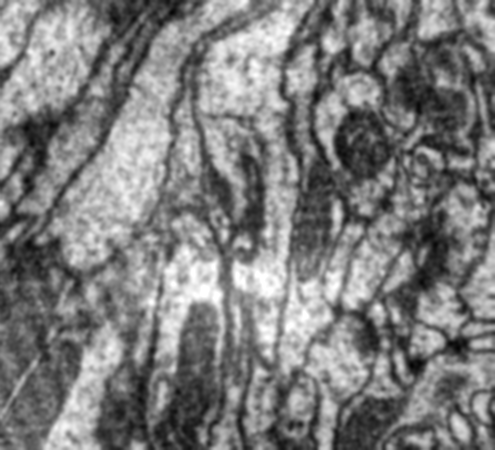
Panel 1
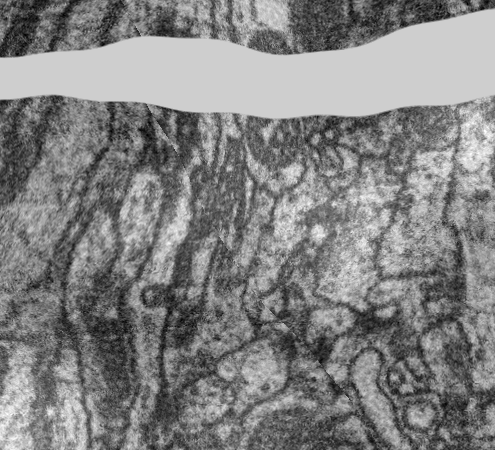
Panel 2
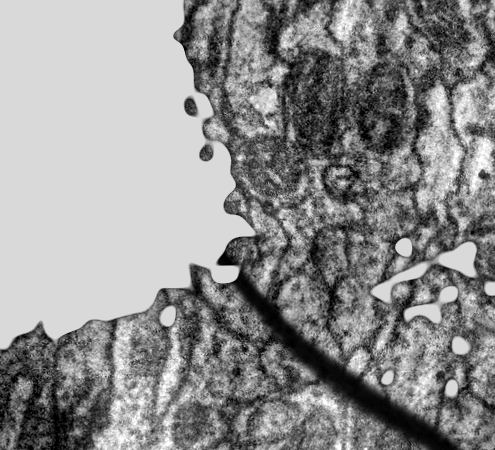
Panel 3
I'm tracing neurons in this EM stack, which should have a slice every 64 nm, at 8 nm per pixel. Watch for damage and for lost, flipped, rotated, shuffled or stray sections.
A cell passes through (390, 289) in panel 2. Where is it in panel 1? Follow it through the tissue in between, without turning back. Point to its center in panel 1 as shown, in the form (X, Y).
(474, 330)

